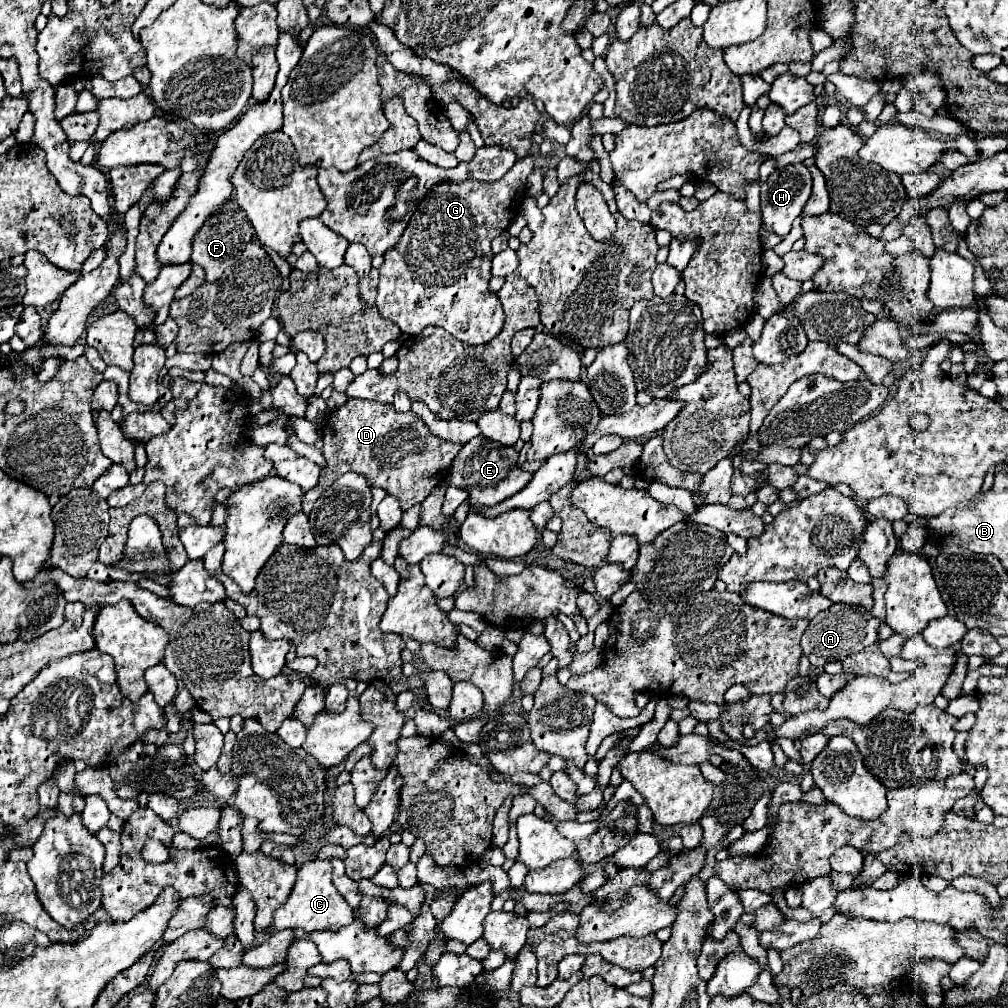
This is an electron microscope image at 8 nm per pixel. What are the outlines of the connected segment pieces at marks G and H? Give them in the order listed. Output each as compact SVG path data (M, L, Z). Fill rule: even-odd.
M531 156L517 160L517 164L507 172L505 178L497 182L475 182L465 180L459 184L439 184L431 190L427 198L419 202L419 210L413 214L407 230L403 232L399 244L385 252L385 262L379 268L379 290L377 290L377 308L383 318L393 320L403 334L415 336L425 326L441 326L457 340L465 344L485 344L493 340L505 322L503 306L495 292L489 292L491 280L491 240L505 232L515 216L519 214L521 200L525 198L525 184L533 172L535 160Z
M793 164L793 166L777 168L777 172L773 172L767 178L767 182L761 186L763 228L767 228L779 236L787 236L793 220L801 214L809 196L811 196L811 174L809 174L805 164Z

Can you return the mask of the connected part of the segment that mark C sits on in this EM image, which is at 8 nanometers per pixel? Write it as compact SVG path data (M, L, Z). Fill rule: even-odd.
M315 858L315 860L305 862L297 872L297 882L295 882L295 888L293 888L289 900L281 908L275 910L273 928L275 930L301 928L309 934L309 932L337 930L337 928L343 928L343 926L351 924L355 920L353 908L349 908L345 898L337 892L331 876L333 876L333 866L329 864L329 860Z

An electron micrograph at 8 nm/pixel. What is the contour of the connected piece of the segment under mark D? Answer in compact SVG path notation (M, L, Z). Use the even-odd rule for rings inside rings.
M349 398L349 402L345 406L331 412L331 416L323 428L323 444L325 444L323 454L327 458L327 468L321 470L319 484L313 490L305 492L303 512L311 512L315 500L319 498L319 486L325 486L325 488L331 486L333 480L337 480L345 472L363 474L371 486L389 490L389 494L401 502L401 508L409 510L411 506L423 502L425 496L447 478L453 458L463 448L463 444L449 442L449 440L443 440L443 438L437 438L435 434L431 434L427 424L413 412L397 412L393 408L393 404L377 404L375 400L357 400L357 398Z

